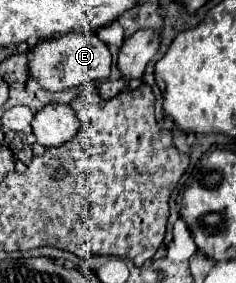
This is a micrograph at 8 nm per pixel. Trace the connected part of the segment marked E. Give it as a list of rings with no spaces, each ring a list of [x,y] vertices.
[[[72,32],[62,38],[44,40],[34,48],[30,76],[36,78],[44,90],[58,92],[90,80],[106,80],[110,76],[110,64],[110,50],[94,32]]]

